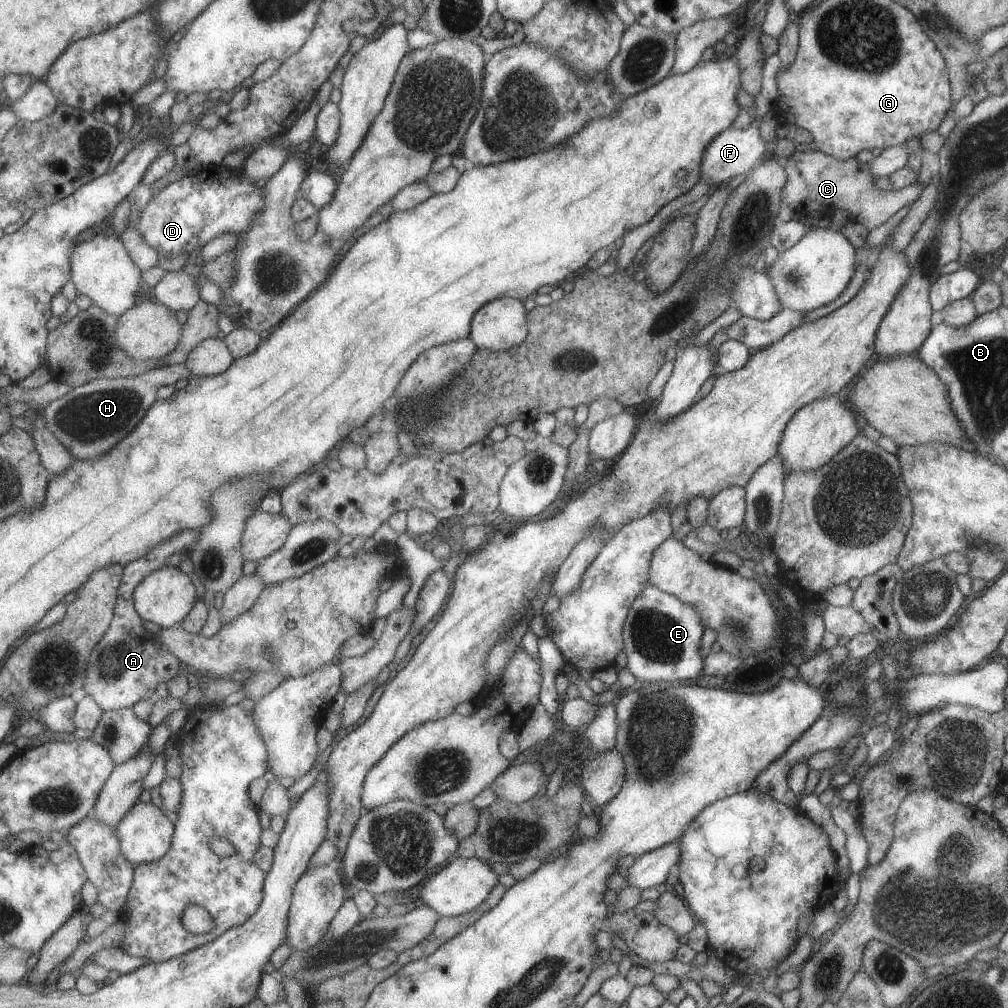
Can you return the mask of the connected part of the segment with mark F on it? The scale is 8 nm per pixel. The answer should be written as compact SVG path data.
M750 124L745 130L735 130L730 126L722 130L705 146L701 166L699 166L699 180L705 181L709 186L721 184L729 178L739 174L745 174L752 166L763 158L765 149L771 150L771 145L763 141L759 135L757 126Z

